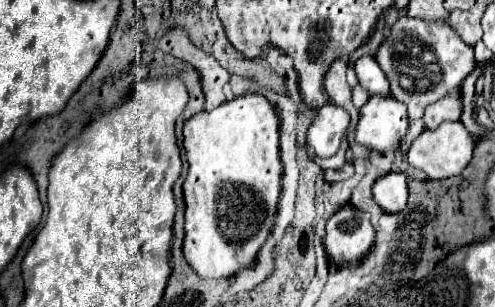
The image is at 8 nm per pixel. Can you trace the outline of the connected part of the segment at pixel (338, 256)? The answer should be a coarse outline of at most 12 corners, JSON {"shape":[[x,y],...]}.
{"shape":[[346,203],[326,223],[336,265],[360,261],[374,243],[366,211]]}

